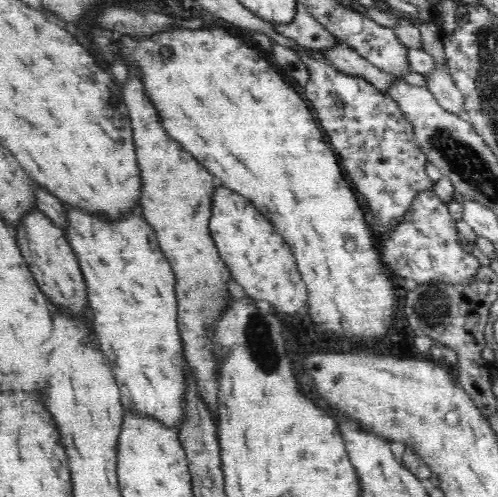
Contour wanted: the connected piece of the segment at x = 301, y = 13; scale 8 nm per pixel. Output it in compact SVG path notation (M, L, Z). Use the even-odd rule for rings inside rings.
M298 4L298 16L290 26L274 25L278 31L293 38L305 49L326 51L343 44L334 34L320 26L301 4Z

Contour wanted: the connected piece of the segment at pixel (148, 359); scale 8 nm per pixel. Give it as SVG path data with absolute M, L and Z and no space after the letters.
M70 208L68 214L68 242L74 246L74 252L82 264L84 276L90 286L90 302L96 318L96 336L100 340L100 350L105 360L108 360L108 366L119 386L123 407L127 412L132 412L132 415L155 420L180 435L187 420L189 368L184 352L184 340L178 330L178 300L174 296L175 274L154 240L156 234L144 220L136 216L130 216L118 226L110 226Z

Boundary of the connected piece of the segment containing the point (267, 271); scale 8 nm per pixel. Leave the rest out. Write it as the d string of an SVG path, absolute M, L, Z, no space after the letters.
M228 188L218 190L209 227L234 280L252 300L272 304L272 310L280 316L294 316L306 306L306 286L296 270L292 250L248 200Z

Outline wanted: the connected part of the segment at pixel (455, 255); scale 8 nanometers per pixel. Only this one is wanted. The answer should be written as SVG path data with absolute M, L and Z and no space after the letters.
M434 190L422 192L412 207L408 208L402 226L396 228L396 232L386 235L388 238L380 240L382 248L386 248L384 262L388 262L396 274L412 278L419 285L445 284L456 287L472 284L482 265L458 241L456 223L448 206L439 200Z

